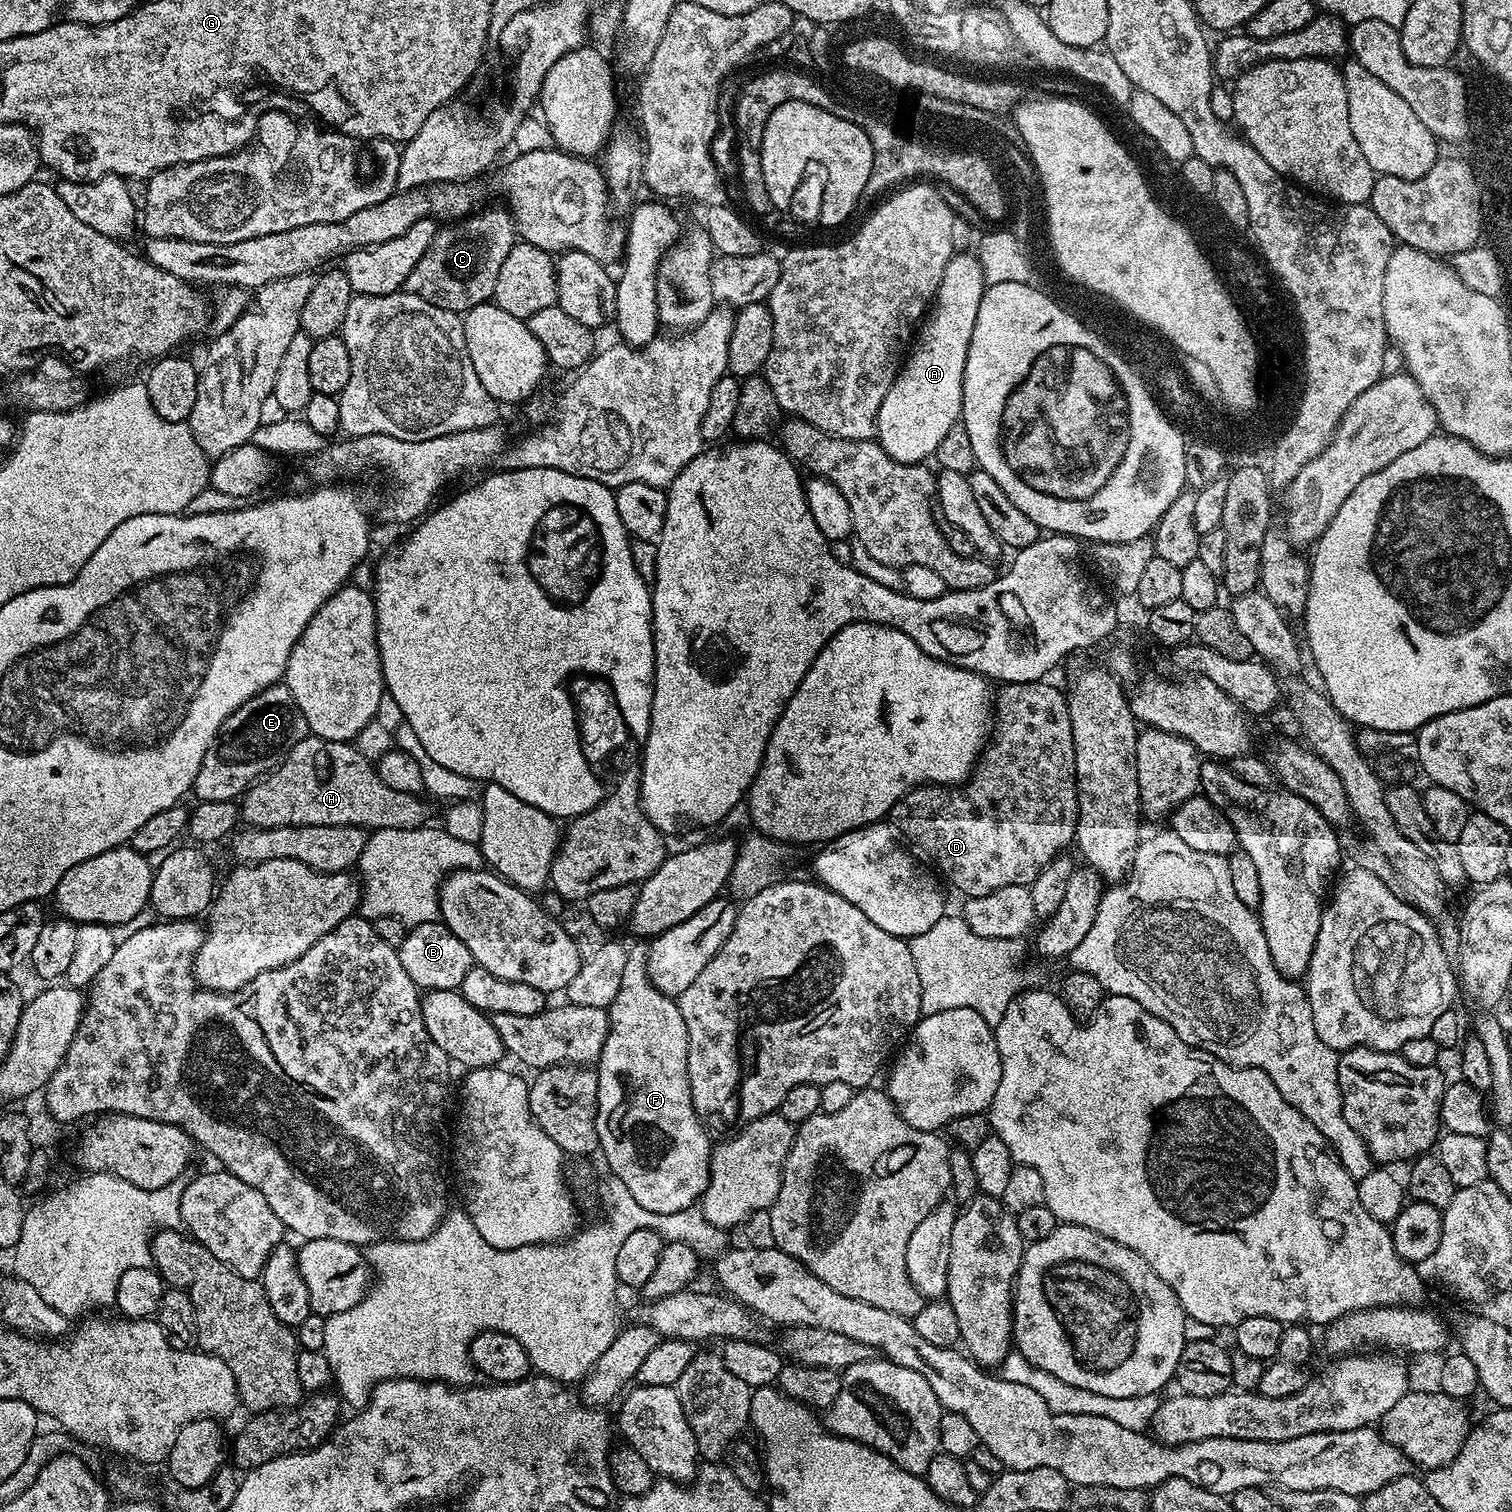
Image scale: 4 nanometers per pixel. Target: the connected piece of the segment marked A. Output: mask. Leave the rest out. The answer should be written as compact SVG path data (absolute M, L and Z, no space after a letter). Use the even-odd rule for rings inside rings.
M957 251L953 254L946 266L946 274L942 274L942 282L936 291L935 300L930 305L930 311L919 325L914 343L896 375L896 381L890 386L886 398L882 398L882 406L878 410L875 439L884 447L886 454L890 454L890 458L903 464L923 464L929 458L935 457L938 442L942 442L942 437L950 431L950 426L961 423L966 358L970 338L974 334L974 322L978 322L978 306L984 297L985 287L980 259L971 251Z

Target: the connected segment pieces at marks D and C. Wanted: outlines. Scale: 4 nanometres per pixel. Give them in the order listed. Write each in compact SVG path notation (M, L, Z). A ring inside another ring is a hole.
M1049 682L1035 684L1005 684L994 696L994 727L990 739L976 761L972 775L963 784L949 786L947 784L921 784L901 795L899 802L893 806L890 813L890 823L902 837L913 856L925 865L931 866L941 877L945 876L958 891L961 897L985 896L1002 886L1029 885L1042 874L1045 866L1051 860L1061 855L1068 847L1073 847L1076 838L1076 823L1078 822L1078 798L1076 797L1076 763L1074 762L1074 734L1070 726L1070 710L1068 697Z
M507 207L478 212L465 216L462 226L444 226L437 231L434 242L430 242L430 250L426 250L426 254L418 258L418 266L410 270L407 291L442 310L457 314L493 299L494 286L498 286L498 270L502 270L506 254L510 254L517 244L518 233Z

